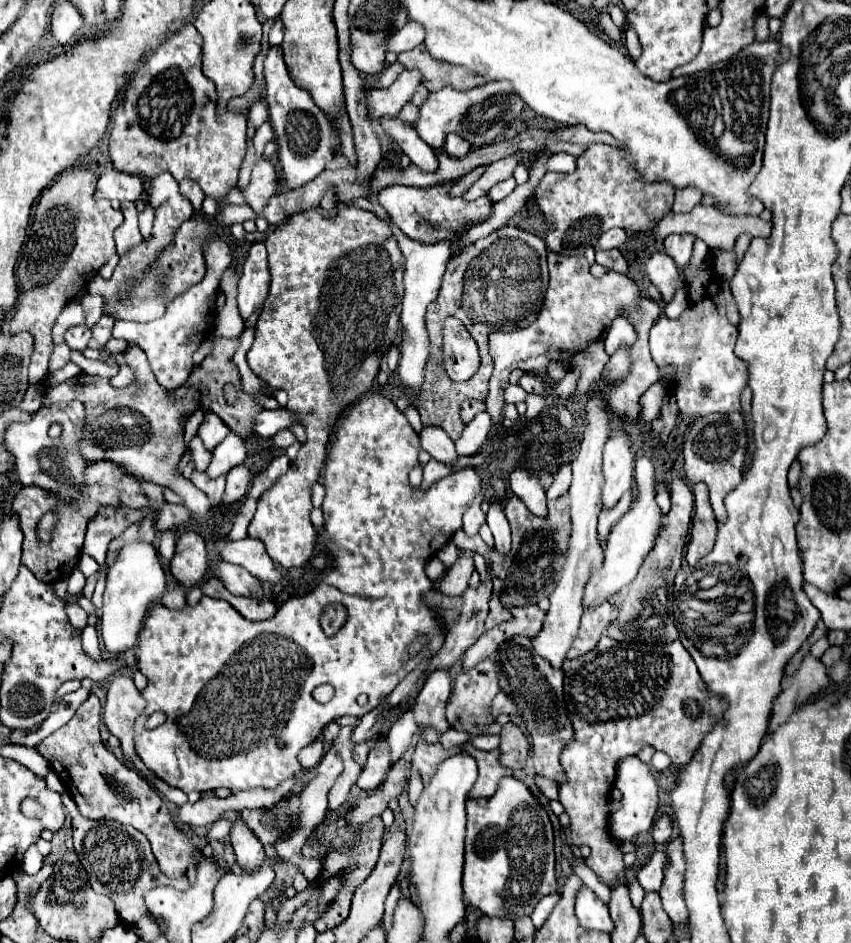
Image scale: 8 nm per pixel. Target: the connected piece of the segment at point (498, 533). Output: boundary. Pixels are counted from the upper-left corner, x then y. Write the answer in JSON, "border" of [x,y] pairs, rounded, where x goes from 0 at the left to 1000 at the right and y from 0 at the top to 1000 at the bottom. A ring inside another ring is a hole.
{"border":[[[586,530],[577,532],[577,539],[572,543],[572,556],[582,571],[582,583],[596,590],[600,585],[600,562],[591,543],[591,532]]]}

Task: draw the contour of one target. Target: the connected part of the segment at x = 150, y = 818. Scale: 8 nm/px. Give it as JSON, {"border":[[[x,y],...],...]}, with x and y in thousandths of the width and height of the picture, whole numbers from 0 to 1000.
{"border":[[[105,736],[88,759],[76,770],[55,780],[43,791],[43,795],[55,804],[62,819],[74,827],[79,840],[86,842],[86,848],[98,865],[107,870],[137,870],[140,874],[154,874],[168,882],[180,897],[180,906],[189,918],[189,925],[201,931],[206,929],[206,918],[222,916],[229,897],[206,876],[196,850],[187,844],[187,840],[182,840],[182,836],[170,825],[149,814],[147,808],[142,808],[130,795],[121,791],[123,789],[116,780],[116,768],[119,747],[112,736]]]}

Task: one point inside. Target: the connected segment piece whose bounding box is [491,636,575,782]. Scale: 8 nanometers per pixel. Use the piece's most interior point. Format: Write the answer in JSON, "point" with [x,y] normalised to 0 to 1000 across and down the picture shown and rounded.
{"point":[623,722]}

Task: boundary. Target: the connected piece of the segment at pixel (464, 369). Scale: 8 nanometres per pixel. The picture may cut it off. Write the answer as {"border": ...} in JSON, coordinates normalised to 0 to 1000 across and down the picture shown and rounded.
{"border":[[[532,335],[521,341],[521,390],[535,405],[544,405],[563,392],[561,363]]]}

